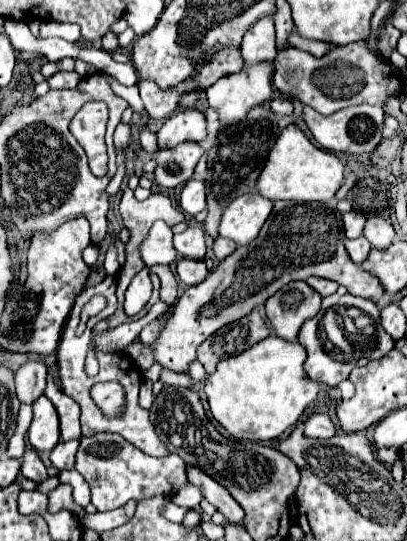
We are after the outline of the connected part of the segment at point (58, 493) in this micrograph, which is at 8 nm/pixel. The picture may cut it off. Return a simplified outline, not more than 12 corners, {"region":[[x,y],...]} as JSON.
{"region":[[60,484],[50,498],[50,512],[70,510],[78,520],[86,511],[74,502],[72,486]]}

